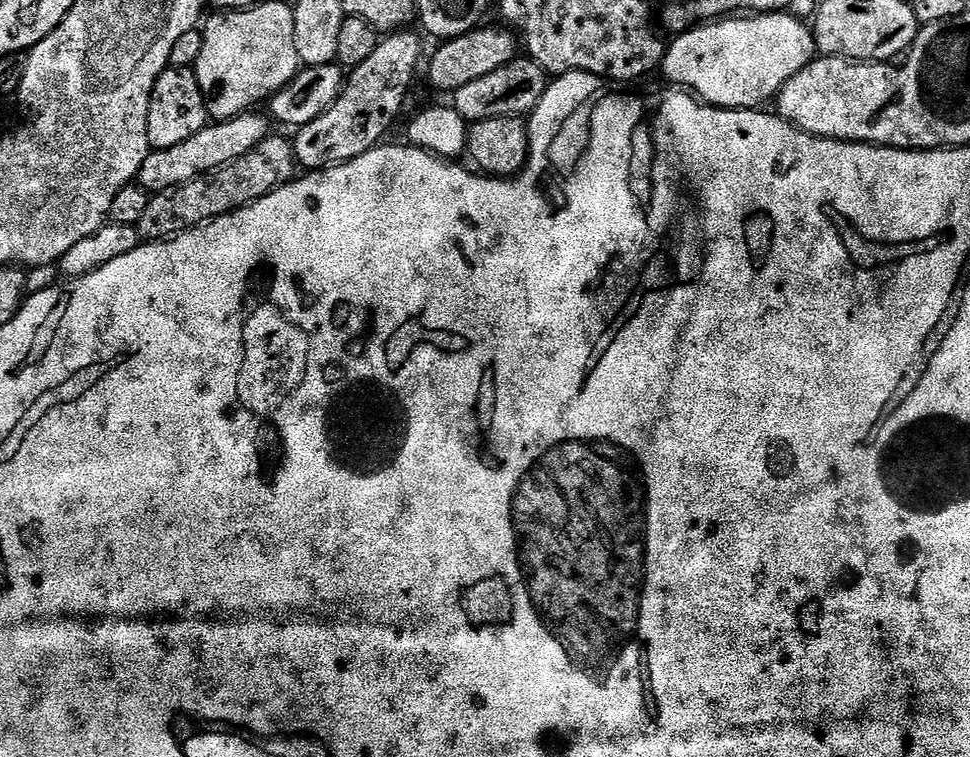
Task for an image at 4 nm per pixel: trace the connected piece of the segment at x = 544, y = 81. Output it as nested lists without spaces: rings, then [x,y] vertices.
[[[517,58],[491,74],[474,78],[474,82],[462,86],[462,90],[454,93],[454,107],[465,122],[503,116],[527,118],[538,106],[542,94],[546,94],[549,83],[550,77],[542,66],[527,58]]]

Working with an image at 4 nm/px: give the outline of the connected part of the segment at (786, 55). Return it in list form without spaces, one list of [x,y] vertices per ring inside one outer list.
[[[787,11],[767,14],[737,14],[731,18],[701,24],[688,32],[681,32],[667,45],[662,73],[669,85],[695,94],[713,108],[756,110],[780,93],[782,86],[805,68],[817,55],[811,27]]]

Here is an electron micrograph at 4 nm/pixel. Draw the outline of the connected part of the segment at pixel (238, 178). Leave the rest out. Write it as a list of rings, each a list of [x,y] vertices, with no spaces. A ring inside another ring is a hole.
[[[269,134],[265,140],[258,142],[258,146],[254,146],[254,150],[250,150],[250,154],[207,172],[204,176],[194,178],[181,188],[155,193],[135,226],[140,231],[141,241],[170,240],[173,236],[181,236],[184,232],[201,228],[211,220],[217,220],[220,216],[253,204],[255,200],[261,200],[275,188],[292,183],[297,172],[296,151],[292,149],[292,140],[283,140],[276,134]]]

